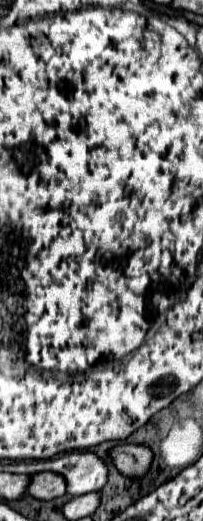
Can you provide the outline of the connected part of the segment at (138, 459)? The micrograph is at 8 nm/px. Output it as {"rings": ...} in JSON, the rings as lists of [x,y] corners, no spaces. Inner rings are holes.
{"rings":[[[120,444],[112,448],[110,456],[114,458],[114,464],[120,470],[120,474],[126,478],[146,476],[154,460],[152,450],[148,446],[138,446],[138,444]]]}

